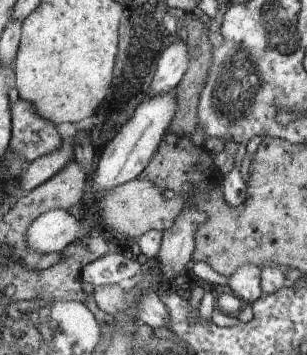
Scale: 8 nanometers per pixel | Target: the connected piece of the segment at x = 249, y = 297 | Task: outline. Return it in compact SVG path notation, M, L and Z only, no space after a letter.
M260 265L242 266L229 277L229 286L242 301L254 303L265 293L262 289L262 274L263 267Z

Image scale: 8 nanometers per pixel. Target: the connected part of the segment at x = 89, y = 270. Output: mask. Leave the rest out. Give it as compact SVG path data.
M121 253L107 254L98 261L89 263L84 271L84 282L95 288L110 284L121 284L143 271L145 262L124 257Z

